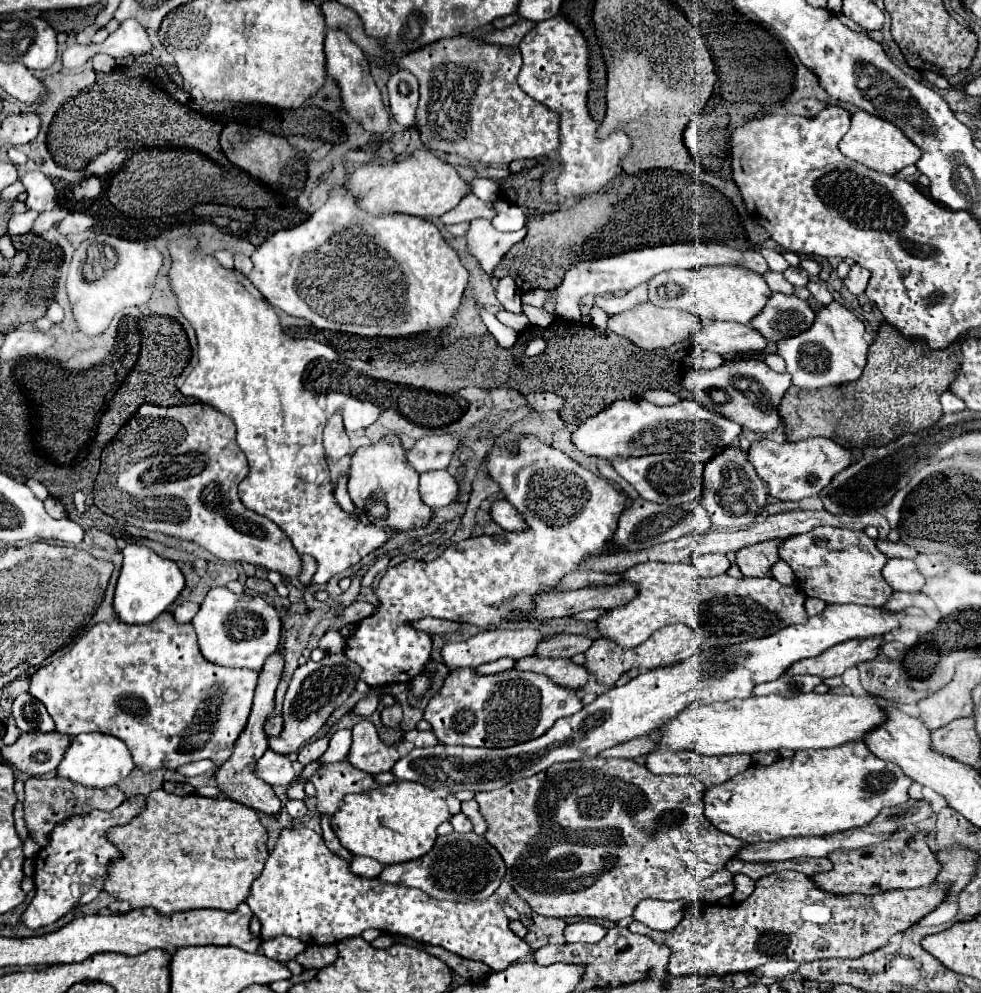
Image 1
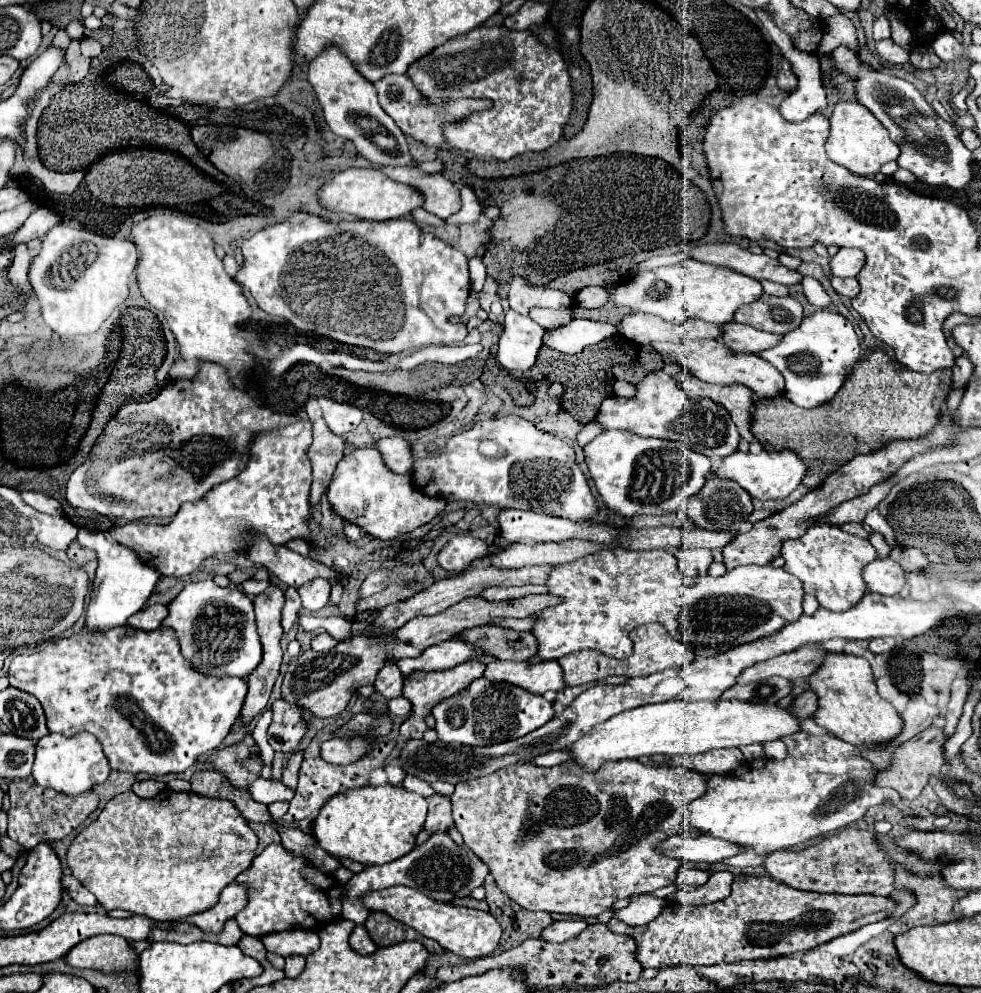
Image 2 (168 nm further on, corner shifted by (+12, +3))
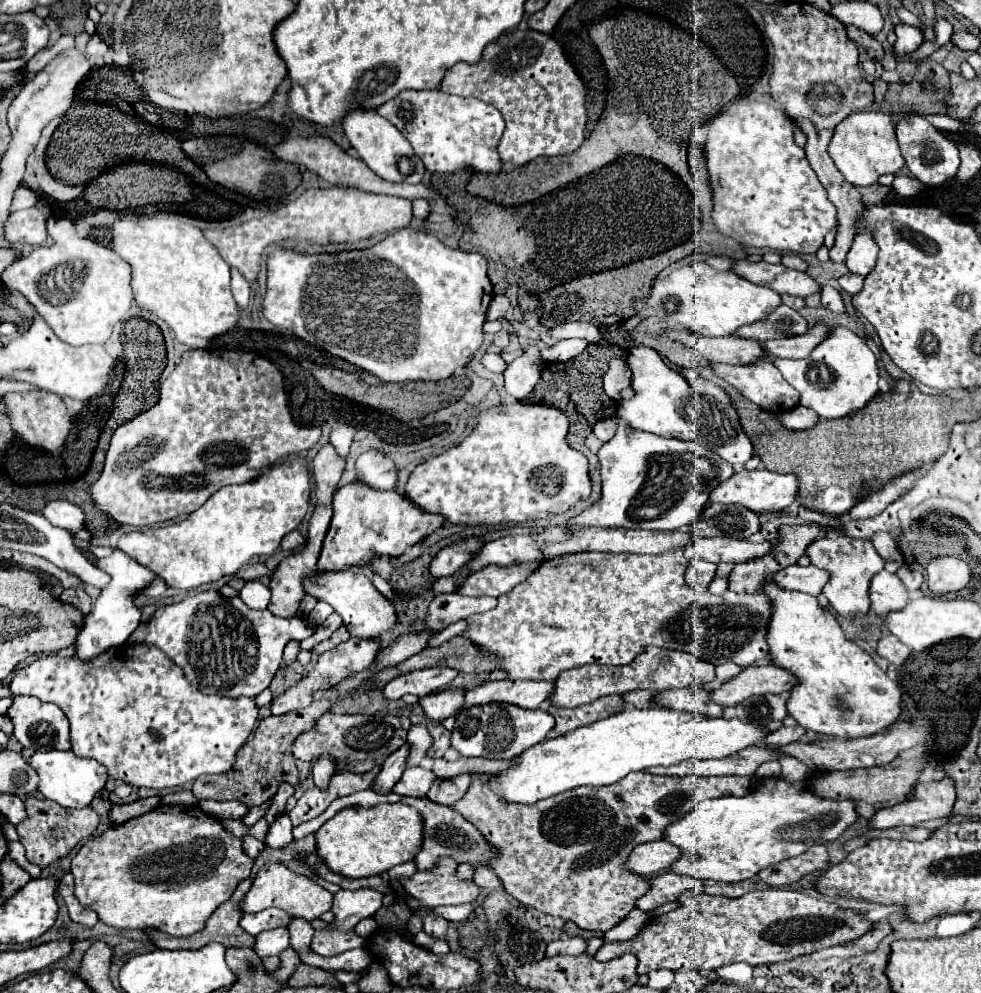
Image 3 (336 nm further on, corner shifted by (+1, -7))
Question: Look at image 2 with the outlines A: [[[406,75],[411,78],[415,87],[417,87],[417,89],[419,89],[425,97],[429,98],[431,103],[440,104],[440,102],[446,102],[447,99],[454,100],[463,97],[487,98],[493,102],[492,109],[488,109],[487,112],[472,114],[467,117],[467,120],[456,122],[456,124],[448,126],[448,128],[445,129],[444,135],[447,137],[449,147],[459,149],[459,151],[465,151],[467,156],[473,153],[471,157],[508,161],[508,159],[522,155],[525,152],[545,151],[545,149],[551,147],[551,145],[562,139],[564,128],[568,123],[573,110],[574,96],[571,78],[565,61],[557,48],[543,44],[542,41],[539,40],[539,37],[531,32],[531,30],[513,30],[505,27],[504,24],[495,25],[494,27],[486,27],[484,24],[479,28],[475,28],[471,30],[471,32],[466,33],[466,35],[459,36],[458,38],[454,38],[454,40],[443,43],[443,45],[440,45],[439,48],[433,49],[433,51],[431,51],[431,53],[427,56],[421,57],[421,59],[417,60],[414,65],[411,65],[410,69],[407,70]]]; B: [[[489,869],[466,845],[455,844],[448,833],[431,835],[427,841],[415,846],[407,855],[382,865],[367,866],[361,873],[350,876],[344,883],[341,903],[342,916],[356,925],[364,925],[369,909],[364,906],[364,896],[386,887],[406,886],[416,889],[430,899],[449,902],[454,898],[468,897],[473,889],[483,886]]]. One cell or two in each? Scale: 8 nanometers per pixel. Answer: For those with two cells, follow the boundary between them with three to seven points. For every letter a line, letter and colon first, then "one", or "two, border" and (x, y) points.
A: one
B: one

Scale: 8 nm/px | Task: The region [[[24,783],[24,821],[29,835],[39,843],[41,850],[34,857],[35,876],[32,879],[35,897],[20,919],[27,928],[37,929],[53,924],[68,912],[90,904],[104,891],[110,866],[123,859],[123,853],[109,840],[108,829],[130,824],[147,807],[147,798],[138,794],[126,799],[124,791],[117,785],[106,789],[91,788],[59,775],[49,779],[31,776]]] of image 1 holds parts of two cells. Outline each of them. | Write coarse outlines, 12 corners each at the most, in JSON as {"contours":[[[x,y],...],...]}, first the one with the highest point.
{"contours":[[[55,776],[24,782],[24,821],[39,846],[56,824],[126,802],[114,787]],[[135,795],[110,811],[56,824],[34,857],[27,928],[97,899],[123,853],[108,829],[147,807]]]}

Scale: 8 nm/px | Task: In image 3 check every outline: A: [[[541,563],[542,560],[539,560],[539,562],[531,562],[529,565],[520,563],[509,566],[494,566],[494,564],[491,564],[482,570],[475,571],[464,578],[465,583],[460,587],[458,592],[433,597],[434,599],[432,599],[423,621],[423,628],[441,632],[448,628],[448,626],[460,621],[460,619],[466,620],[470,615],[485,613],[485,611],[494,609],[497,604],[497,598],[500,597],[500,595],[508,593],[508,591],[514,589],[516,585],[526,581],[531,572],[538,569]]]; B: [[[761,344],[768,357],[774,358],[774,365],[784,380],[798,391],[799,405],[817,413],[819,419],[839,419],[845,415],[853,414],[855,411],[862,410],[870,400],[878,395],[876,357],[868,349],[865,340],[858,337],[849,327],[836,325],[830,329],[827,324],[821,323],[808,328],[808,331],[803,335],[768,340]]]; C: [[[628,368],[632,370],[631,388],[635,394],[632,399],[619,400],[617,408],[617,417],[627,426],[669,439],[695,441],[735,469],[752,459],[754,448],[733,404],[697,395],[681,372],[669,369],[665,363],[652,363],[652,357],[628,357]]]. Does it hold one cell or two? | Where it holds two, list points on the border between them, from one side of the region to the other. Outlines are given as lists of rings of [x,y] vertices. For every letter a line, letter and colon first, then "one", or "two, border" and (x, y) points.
A: two, border (456, 592), (474, 596), (490, 595), (496, 598)
B: two, border (829, 328), (825, 337), (808, 356), (797, 359), (787, 357), (774, 358)
C: one

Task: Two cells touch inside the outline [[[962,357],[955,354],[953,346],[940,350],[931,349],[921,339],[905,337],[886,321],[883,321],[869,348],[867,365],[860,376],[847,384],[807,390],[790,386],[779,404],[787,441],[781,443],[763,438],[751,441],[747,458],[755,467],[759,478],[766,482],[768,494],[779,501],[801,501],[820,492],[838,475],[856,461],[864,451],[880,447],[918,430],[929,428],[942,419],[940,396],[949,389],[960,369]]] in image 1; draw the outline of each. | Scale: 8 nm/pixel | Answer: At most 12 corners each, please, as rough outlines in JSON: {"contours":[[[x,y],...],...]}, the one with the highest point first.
{"contours":[[[883,321],[860,379],[794,385],[787,439],[864,452],[942,419],[962,357]],[[831,438],[751,441],[768,494],[801,501],[862,455]]]}

